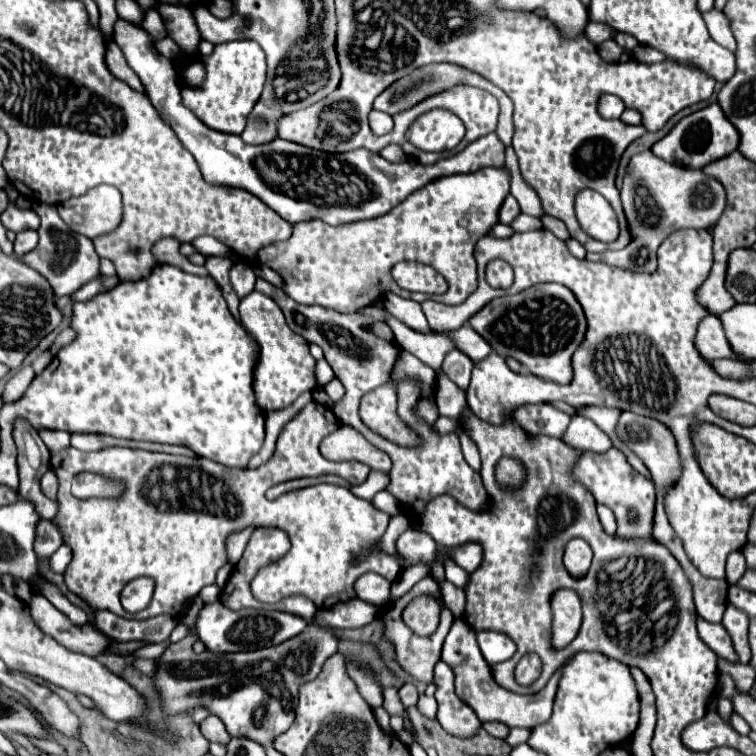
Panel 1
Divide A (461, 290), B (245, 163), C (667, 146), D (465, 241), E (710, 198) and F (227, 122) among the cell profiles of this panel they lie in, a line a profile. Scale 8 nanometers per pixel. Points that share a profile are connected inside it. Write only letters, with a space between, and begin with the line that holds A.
A D
B
C
E
F

